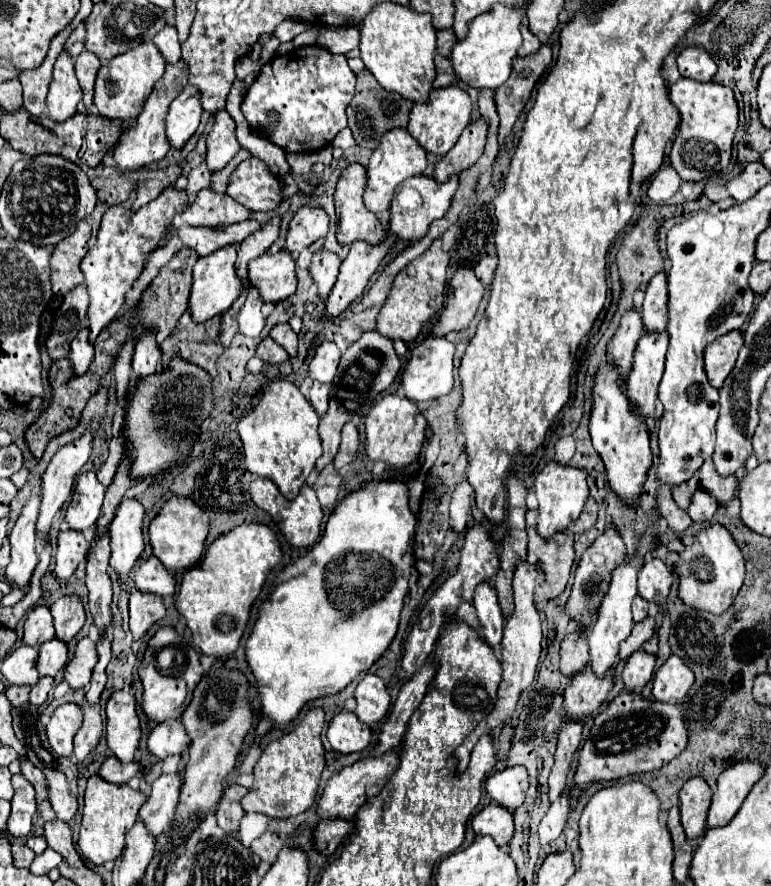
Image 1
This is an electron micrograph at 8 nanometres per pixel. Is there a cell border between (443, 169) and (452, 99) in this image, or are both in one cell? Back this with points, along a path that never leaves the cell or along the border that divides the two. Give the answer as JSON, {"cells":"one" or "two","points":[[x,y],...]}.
{"cells":"two","points":[[439,157],[445,156],[454,147],[464,128],[472,121]]}

